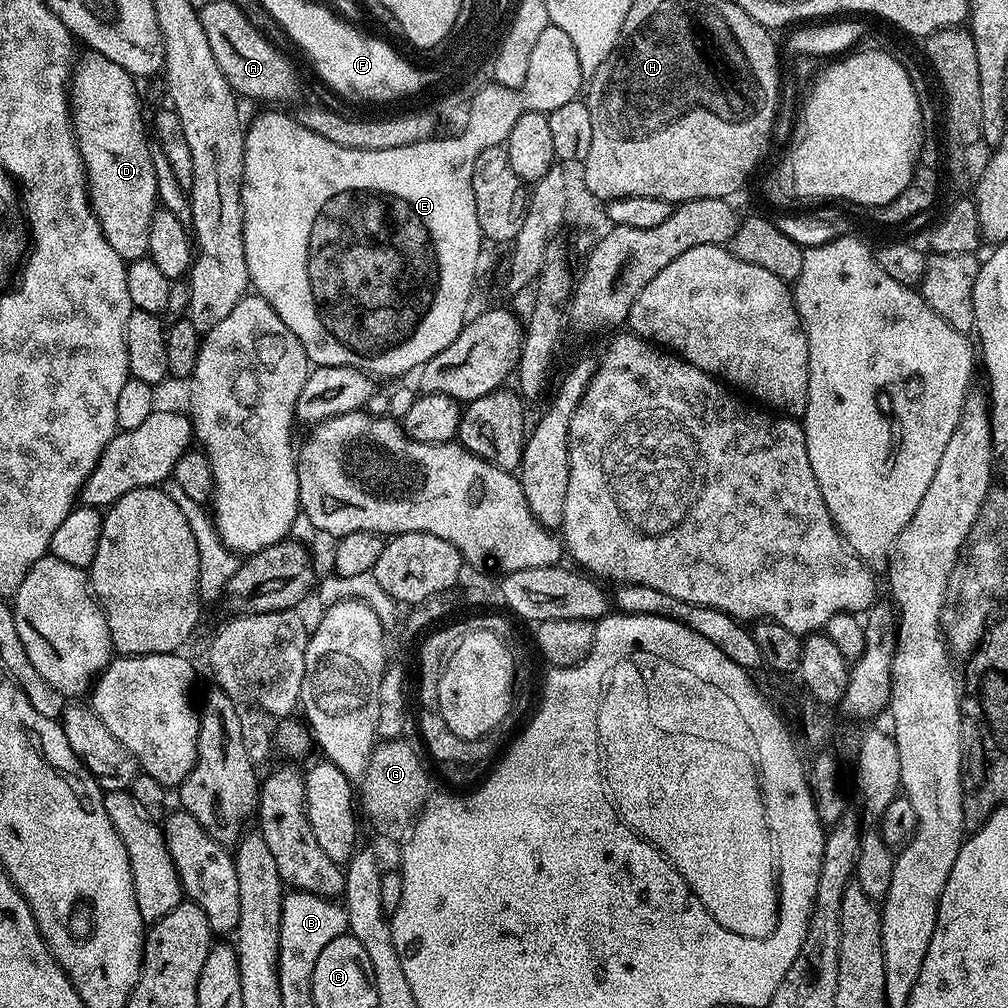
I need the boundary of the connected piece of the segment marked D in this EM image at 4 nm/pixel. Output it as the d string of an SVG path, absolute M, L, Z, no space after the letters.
M91 50L85 51L77 59L70 81L72 123L76 130L76 145L80 148L84 172L88 175L88 198L92 201L92 212L98 218L110 247L125 262L147 257L150 218L158 207L150 136L149 133L148 136L144 133L144 112L140 109L140 92L136 89L136 84L134 77L122 70L118 62L110 62L110 58Z

